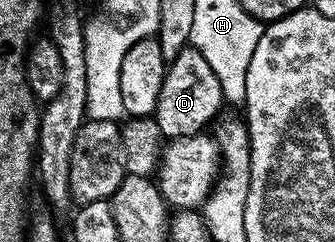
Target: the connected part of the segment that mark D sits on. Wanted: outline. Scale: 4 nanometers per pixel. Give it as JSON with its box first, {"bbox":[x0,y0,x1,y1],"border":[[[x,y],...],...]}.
{"bbox":[153,46,224,140],"border":[[[185,46],[177,57],[167,63],[167,71],[164,73],[164,84],[161,85],[161,93],[157,99],[153,117],[161,129],[164,140],[180,139],[190,135],[198,135],[203,127],[219,111],[219,106],[224,106],[221,81],[217,81],[217,73],[201,57],[201,53],[193,46]]]}

